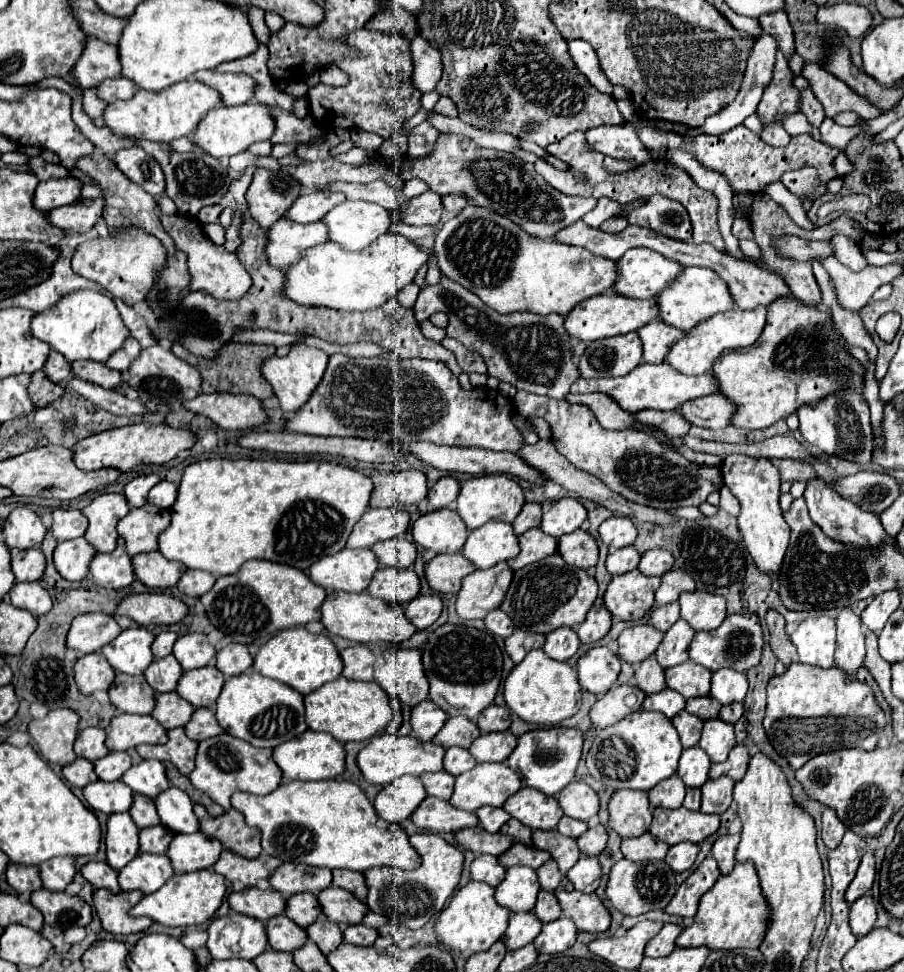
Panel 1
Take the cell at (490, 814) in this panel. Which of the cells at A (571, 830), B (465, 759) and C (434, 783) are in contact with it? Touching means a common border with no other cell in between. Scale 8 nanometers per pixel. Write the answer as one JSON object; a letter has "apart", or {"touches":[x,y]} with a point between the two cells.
{"A":"apart","B":"apart","C":"apart"}

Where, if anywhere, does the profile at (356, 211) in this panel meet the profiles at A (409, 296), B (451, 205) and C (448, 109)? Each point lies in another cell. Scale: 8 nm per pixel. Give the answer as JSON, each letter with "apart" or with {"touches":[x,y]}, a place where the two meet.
{"A":"apart","B":"apart","C":"apart"}

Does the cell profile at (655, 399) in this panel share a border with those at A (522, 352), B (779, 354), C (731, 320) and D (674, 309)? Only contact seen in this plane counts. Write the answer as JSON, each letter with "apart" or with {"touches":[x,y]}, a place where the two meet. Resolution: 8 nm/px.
{"A":{"touches":[572,383]},"B":{"touches":[717,379]},"C":{"touches":[683,372]},"D":"apart"}

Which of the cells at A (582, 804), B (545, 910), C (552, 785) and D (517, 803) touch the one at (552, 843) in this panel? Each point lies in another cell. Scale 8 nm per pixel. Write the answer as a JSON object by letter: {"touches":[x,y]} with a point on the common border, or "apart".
{"A":"apart","B":"apart","C":"apart","D":{"touches":[544,830]}}

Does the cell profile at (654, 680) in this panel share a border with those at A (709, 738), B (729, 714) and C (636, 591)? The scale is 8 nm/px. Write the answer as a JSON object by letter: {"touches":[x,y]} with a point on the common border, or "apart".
{"A":"apart","B":"apart","C":"apart"}

